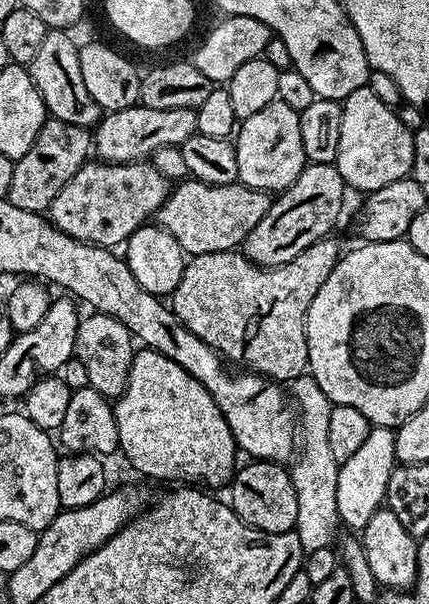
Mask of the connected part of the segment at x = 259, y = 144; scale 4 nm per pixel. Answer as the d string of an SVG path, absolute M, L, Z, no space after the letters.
M279 100L266 104L262 112L254 112L254 116L239 123L234 145L238 156L238 181L255 190L289 190L306 165L300 111Z

